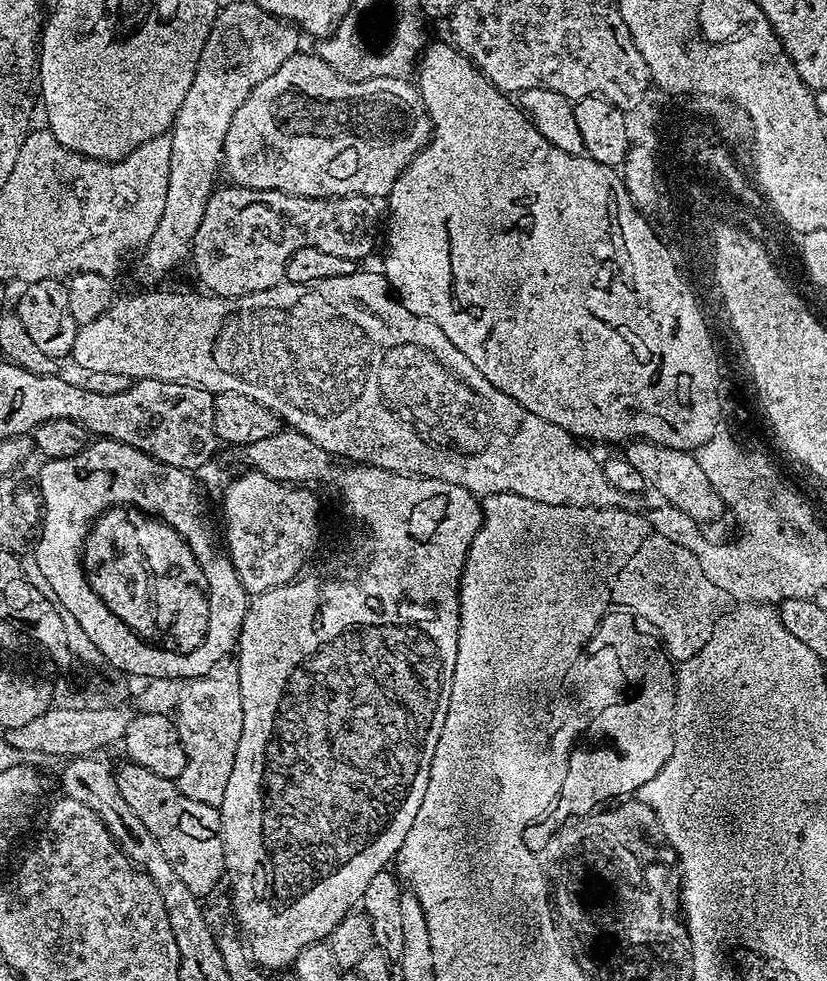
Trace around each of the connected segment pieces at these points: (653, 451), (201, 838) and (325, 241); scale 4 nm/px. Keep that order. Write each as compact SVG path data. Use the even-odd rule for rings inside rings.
M631 441L626 447L624 458L642 475L645 487L654 490L669 507L674 507L699 524L706 524L724 510L723 497L706 476L704 466L690 452L659 447L648 441Z
M124 762L115 769L115 774L119 793L157 840L178 878L186 882L187 889L196 897L210 895L225 875L224 823L220 809L186 798L180 793L177 781L162 778L137 764Z
M239 186L221 187L213 192L211 199L208 200L206 214L202 218L202 226L198 226L198 234L194 234L194 242L192 243L192 255L190 264L196 267L196 276L205 284L207 291L213 296L231 296L239 298L241 296L250 296L255 292L270 291L277 288L279 284L285 283L286 273L288 271L288 262L304 248L319 248L334 258L342 258L359 262L364 260L376 248L376 235L382 232L382 216L376 213L377 201L369 196L340 196L330 200L319 200L318 198L306 198L305 196L291 196L285 192L263 192L262 190L254 190L253 188L241 188Z

